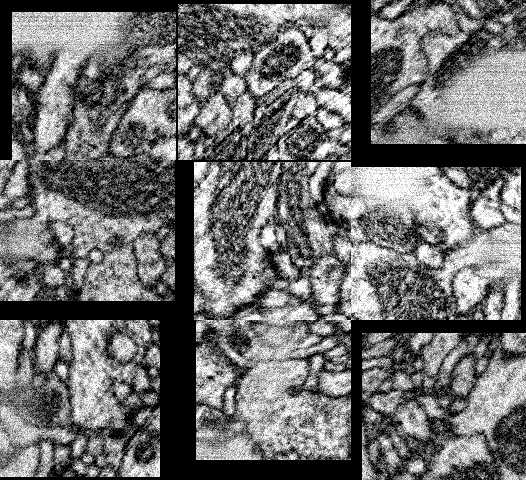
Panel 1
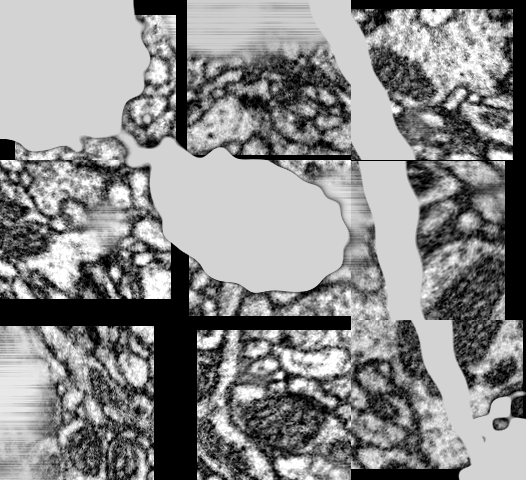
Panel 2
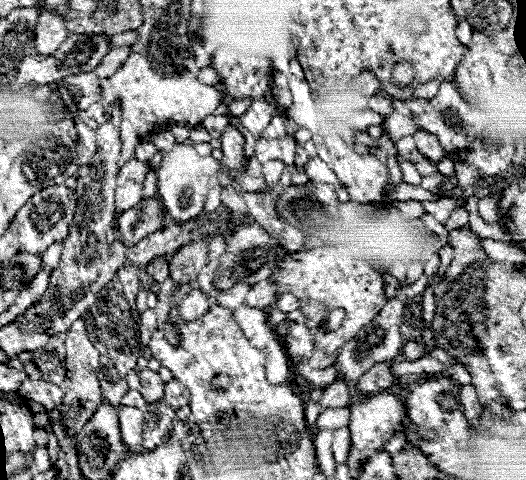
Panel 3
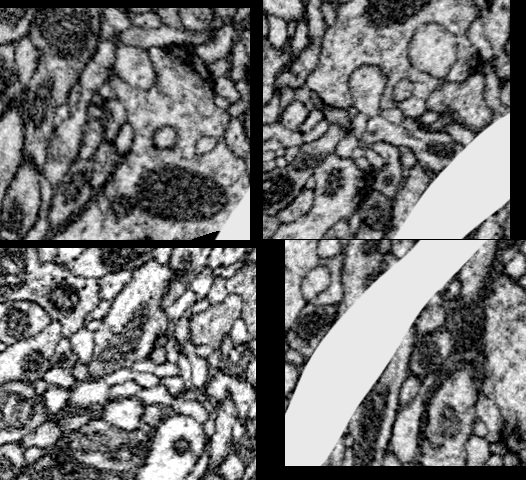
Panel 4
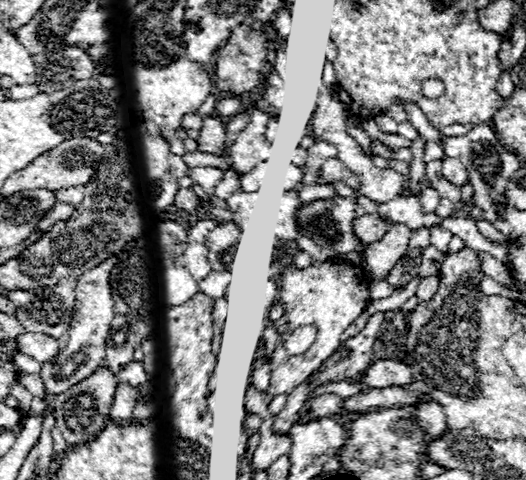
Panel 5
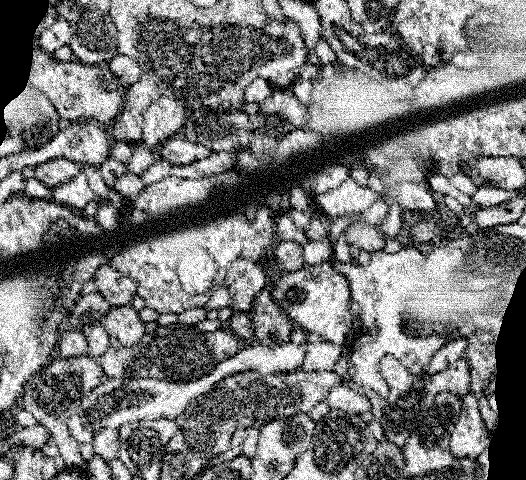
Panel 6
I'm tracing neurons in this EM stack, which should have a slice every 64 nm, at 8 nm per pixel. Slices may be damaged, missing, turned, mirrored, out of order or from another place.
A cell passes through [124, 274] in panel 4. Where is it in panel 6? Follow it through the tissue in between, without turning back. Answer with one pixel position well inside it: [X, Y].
[458, 347]

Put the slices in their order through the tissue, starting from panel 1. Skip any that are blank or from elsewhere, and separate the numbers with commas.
1, 6, 5, 3, 2, 4

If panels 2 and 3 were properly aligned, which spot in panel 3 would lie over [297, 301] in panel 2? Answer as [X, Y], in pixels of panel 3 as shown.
[209, 299]

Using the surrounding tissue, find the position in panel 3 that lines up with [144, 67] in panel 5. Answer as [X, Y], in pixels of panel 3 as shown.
[163, 82]

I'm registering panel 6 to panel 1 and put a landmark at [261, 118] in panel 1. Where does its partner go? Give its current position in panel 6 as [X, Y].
[127, 385]

